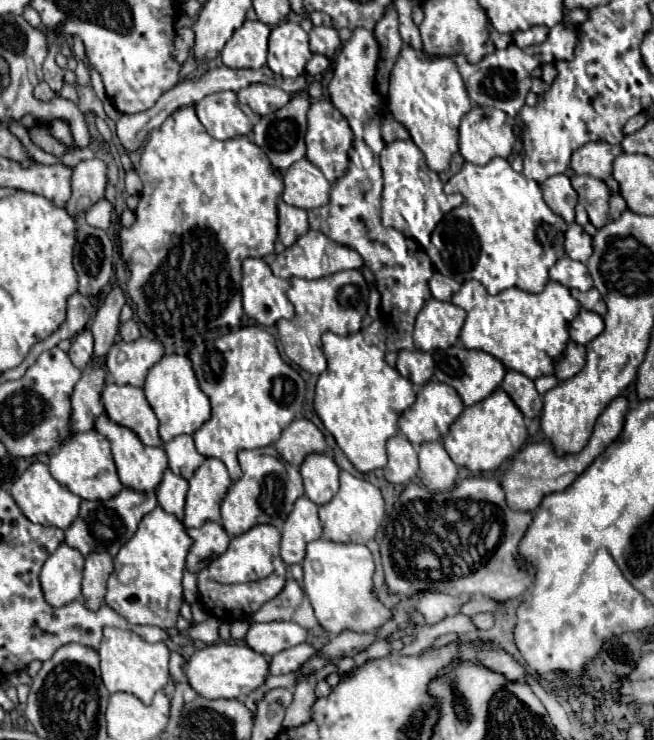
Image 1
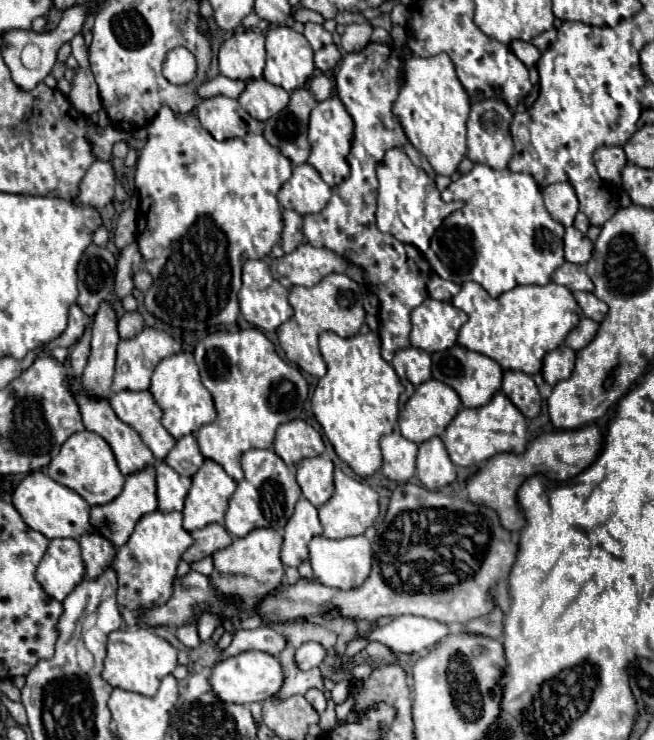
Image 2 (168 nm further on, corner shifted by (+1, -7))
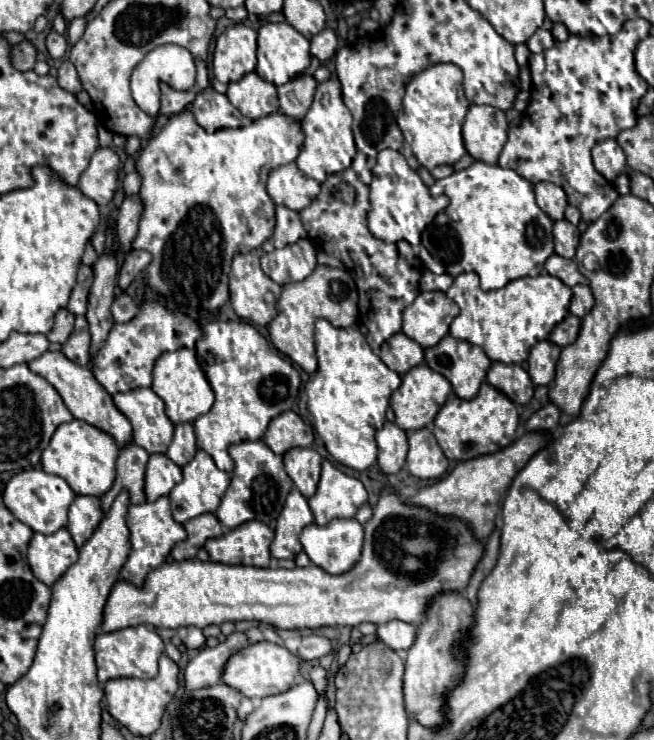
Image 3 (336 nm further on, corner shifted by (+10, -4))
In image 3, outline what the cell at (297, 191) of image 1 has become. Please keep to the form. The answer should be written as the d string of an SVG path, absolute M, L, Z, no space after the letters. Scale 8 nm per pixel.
M296 163L274 169L268 177L268 195L276 205L284 205L292 211L302 211L320 193L320 183L306 177Z

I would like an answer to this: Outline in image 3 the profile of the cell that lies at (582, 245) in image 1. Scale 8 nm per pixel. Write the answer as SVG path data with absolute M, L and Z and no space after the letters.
M562 219L562 221L554 222L554 252L560 257L566 259L574 259L576 249L578 249L578 239L580 239L580 231L578 227L574 227L570 221Z

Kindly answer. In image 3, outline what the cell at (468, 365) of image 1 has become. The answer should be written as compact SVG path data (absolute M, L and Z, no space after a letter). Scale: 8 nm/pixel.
M446 335L438 345L424 349L424 361L452 383L458 397L466 399L478 393L492 365L480 347L454 339L452 335Z

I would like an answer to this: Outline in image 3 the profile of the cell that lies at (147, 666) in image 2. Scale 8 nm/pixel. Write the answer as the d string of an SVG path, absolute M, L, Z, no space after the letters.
M146 625L126 627L120 631L110 633L98 633L96 643L96 665L98 665L98 679L100 683L106 683L110 679L154 679L158 673L158 659L164 653L164 641L158 637L158 633Z

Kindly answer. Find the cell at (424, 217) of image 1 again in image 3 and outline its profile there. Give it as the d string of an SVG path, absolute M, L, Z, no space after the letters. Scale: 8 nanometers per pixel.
M384 149L384 153L378 153L378 161L372 169L372 183L369 188L368 229L374 237L386 243L396 243L400 239L406 239L410 245L418 245L424 227L432 223L436 213L446 209L450 203L446 195L432 197L428 193L428 187L422 183L420 175L414 169L410 169L406 159L402 159L402 155L394 149Z

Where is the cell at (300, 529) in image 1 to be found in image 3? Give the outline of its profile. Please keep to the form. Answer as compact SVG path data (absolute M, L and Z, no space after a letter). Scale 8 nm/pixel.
M292 489L276 523L276 537L270 545L272 557L294 559L302 551L300 533L310 523L314 523L314 515L308 507L308 499L298 489Z

